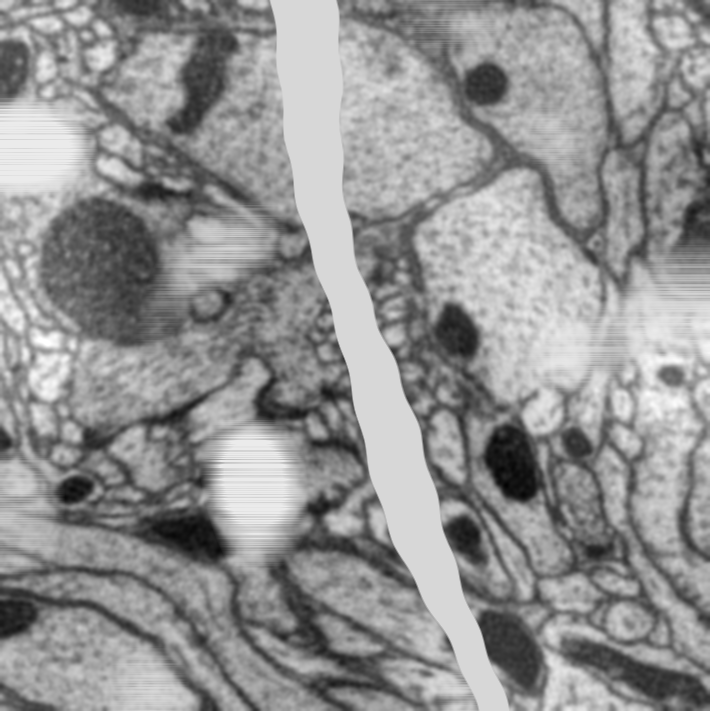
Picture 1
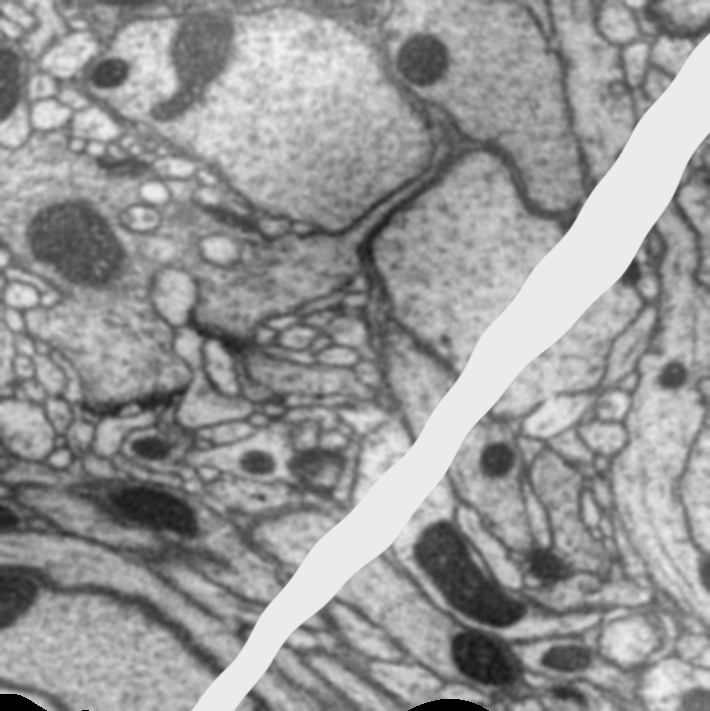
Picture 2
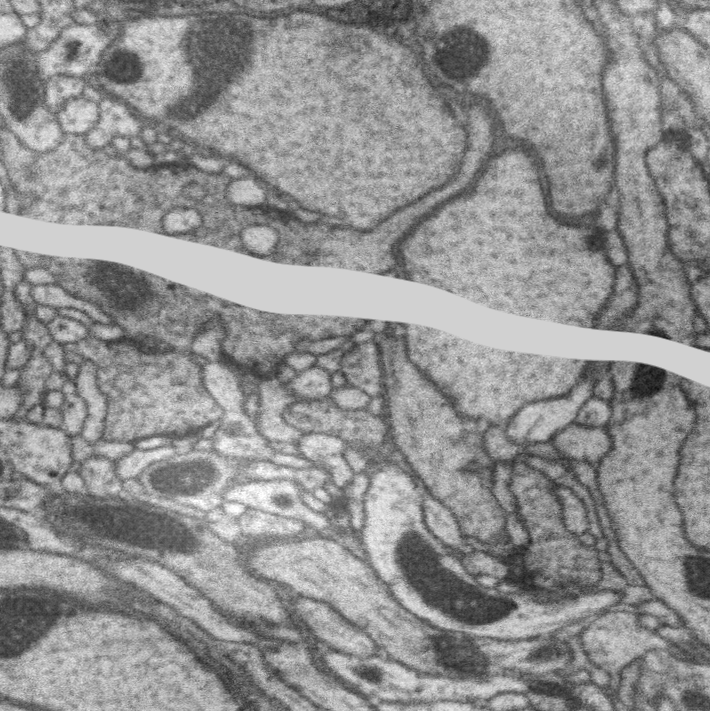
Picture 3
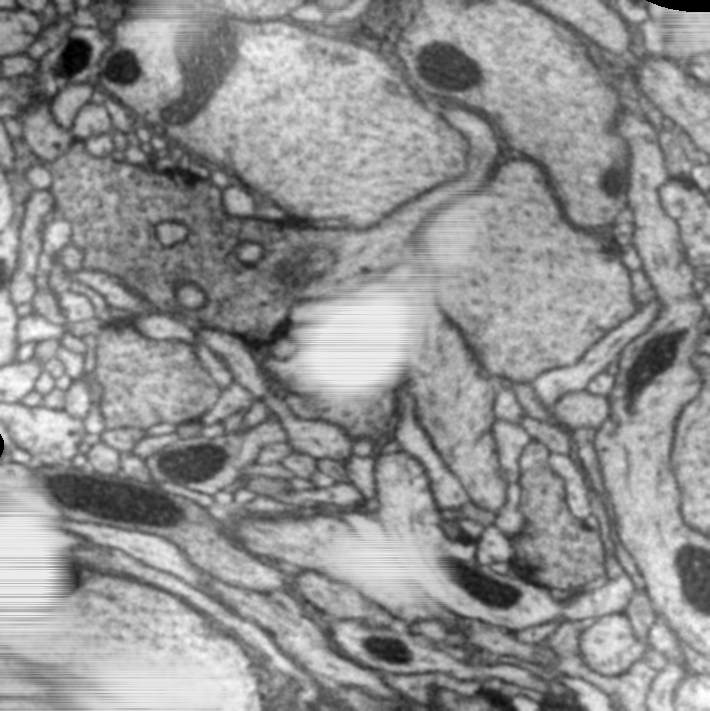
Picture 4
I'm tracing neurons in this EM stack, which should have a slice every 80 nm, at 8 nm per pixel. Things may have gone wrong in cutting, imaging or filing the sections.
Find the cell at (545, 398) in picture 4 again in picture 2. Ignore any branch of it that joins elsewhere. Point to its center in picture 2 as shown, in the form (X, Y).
(555, 414)

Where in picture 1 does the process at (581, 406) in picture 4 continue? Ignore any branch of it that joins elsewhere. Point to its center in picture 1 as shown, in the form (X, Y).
(625, 440)

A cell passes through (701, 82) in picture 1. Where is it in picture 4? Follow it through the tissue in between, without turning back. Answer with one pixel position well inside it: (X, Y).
(709, 68)

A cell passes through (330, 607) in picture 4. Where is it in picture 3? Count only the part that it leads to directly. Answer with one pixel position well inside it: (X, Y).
(329, 628)

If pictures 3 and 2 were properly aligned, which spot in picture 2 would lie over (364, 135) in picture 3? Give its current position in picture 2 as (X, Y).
(333, 135)

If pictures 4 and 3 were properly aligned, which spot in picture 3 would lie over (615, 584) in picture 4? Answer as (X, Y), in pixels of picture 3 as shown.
(614, 586)

